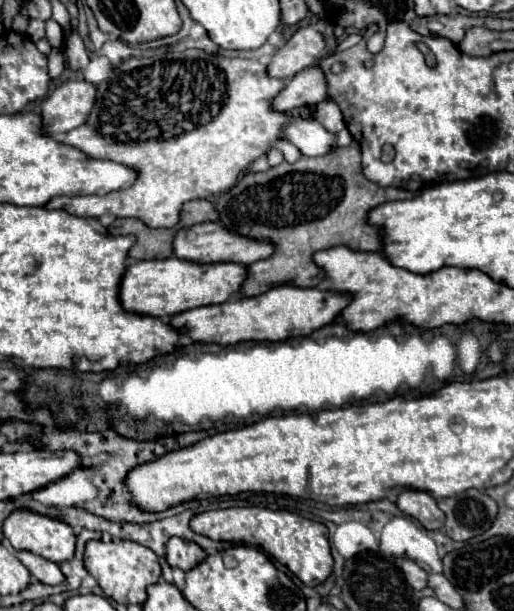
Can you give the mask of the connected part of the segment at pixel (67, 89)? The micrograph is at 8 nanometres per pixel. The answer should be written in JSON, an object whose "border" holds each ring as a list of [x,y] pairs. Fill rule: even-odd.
{"border":[[[68,80],[42,100],[40,118],[46,136],[66,134],[86,122],[96,98],[96,88],[84,80]]]}

